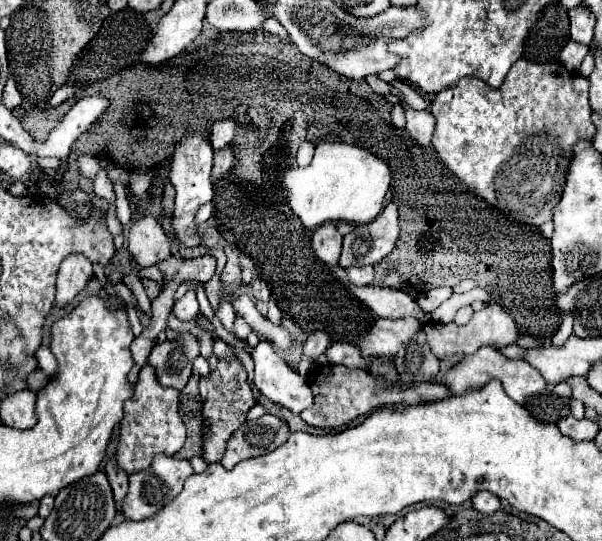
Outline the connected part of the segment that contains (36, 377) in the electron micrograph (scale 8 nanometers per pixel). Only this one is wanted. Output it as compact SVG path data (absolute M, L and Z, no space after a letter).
M37 369L27 379L28 389L35 392L39 391L49 381L49 377L43 371Z

